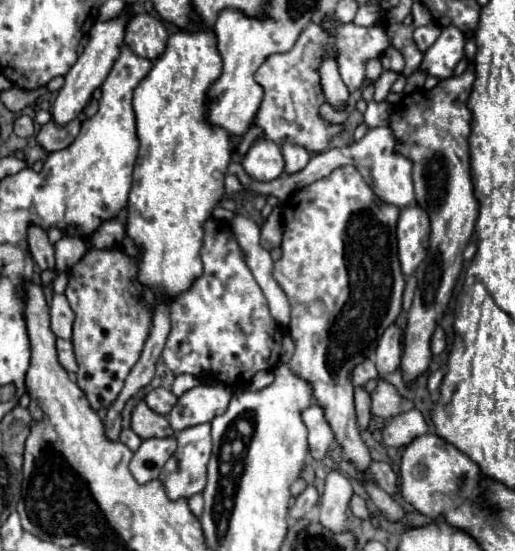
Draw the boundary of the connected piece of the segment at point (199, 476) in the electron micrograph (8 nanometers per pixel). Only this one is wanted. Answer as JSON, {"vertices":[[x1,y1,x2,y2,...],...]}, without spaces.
{"vertices":[[203,423,203,425,187,427,175,435,177,449,159,473,159,479,163,481,169,499,179,499,179,497,189,499,191,495,203,491,207,483,207,461,211,457,211,433,209,431,211,431,211,425]]}

